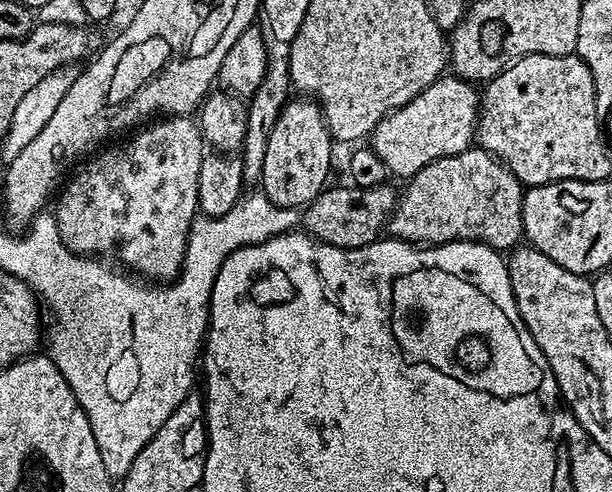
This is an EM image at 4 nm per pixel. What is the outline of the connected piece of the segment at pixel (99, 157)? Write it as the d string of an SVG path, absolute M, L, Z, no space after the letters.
M176 114L157 120L160 121L149 128L141 127L141 132L130 137L121 148L105 147L97 151L87 161L89 164L63 185L64 193L62 188L60 205L54 208L54 215L62 242L72 252L97 258L117 256L125 264L125 269L149 281L171 282L180 275L188 245L188 231L198 216L198 170L206 155L206 145L200 135L200 125L191 115Z

